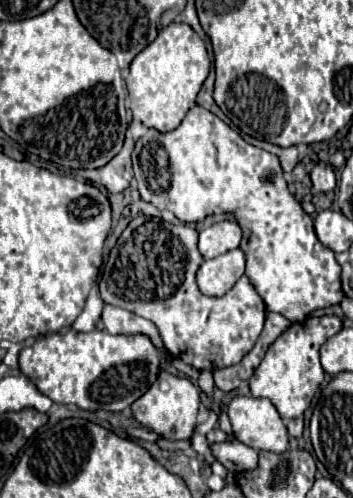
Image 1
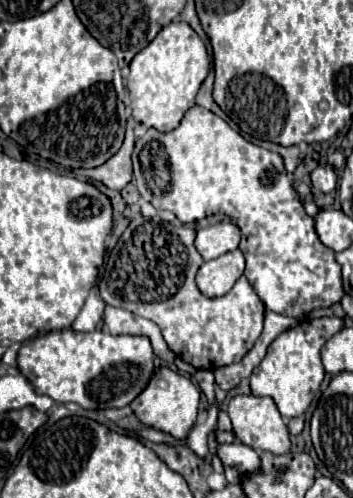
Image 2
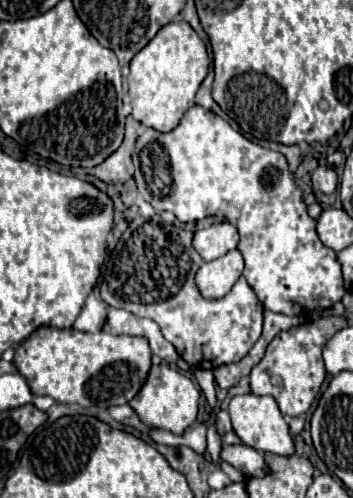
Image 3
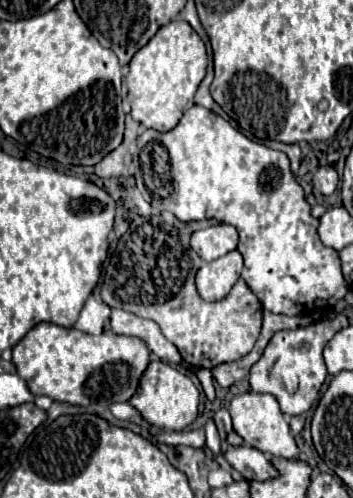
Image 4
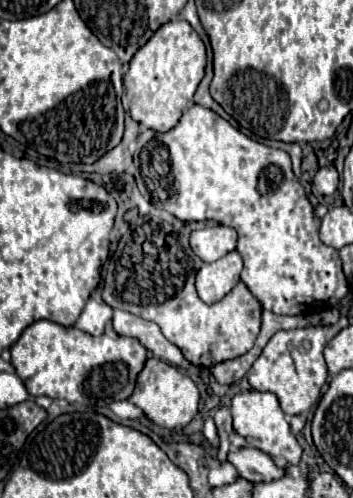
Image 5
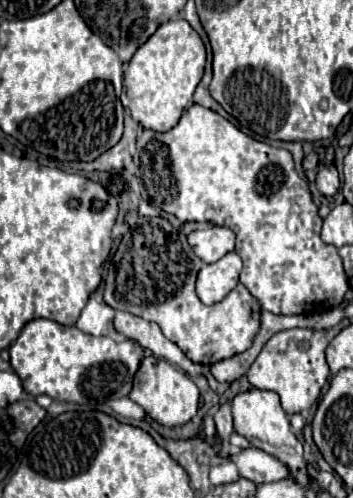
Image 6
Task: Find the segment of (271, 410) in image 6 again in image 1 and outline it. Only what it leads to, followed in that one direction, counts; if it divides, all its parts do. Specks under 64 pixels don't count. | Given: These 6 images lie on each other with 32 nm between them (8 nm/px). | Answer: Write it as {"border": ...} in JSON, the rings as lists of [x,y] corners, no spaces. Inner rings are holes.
{"border":[[[236,396],[228,408],[234,438],[254,450],[282,454],[288,450],[288,430],[268,398]]]}

